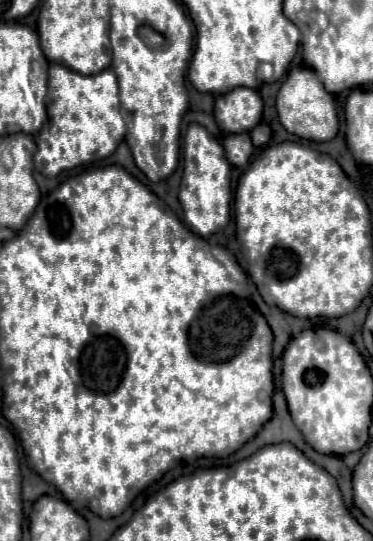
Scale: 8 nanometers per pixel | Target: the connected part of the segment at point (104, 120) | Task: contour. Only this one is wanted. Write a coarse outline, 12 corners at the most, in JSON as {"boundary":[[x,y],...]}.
{"boundary":[[49,68],[57,106],[37,136],[35,170],[107,158],[137,142],[113,70]]}

